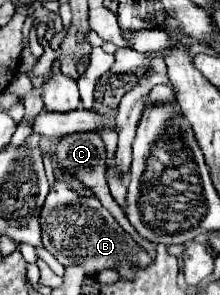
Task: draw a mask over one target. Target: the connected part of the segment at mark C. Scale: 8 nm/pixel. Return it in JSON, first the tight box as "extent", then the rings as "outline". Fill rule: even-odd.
{"extent":[56,133,130,227],"outline":[[[70,133],[70,135],[64,135],[58,141],[58,155],[56,155],[56,159],[58,159],[58,163],[64,167],[64,171],[68,175],[74,175],[76,179],[80,179],[100,199],[100,203],[114,215],[114,219],[122,227],[130,225],[130,221],[126,219],[124,211],[118,207],[118,203],[112,199],[112,195],[108,191],[106,177],[104,177],[104,171],[106,171],[106,149],[104,149],[104,143],[102,143],[98,133]]]}

